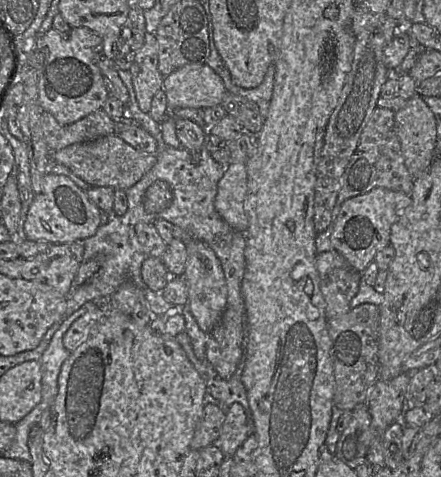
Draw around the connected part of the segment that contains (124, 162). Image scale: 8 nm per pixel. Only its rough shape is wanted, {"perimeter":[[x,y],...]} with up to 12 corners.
{"perimeter":[[115,134],[52,151],[90,186],[127,190],[157,161]]}

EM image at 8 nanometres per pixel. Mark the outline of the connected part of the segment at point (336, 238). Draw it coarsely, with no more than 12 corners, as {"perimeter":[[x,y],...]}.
{"perimeter":[[376,187],[345,200],[333,249],[362,273],[390,245],[410,194]]}

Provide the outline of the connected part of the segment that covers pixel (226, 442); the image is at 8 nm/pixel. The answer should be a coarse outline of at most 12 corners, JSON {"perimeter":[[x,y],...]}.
{"perimeter":[[233,403],[217,445],[234,457],[250,430],[245,410]]}

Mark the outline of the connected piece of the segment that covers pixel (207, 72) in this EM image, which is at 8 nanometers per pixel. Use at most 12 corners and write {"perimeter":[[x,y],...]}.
{"perimeter":[[206,63],[163,79],[167,113],[221,105],[222,78]]}

